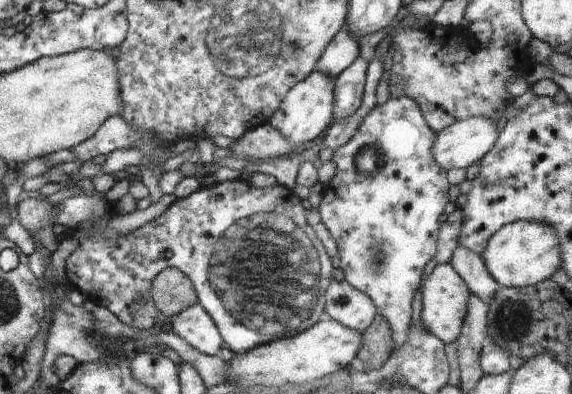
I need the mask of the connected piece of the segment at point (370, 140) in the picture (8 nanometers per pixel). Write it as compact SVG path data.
M405 96L390 97L383 105L376 105L361 122L359 129L357 129L355 135L351 137L351 141L347 141L343 147L338 147L334 151L332 161L336 165L336 173L333 179L331 179L328 184L324 185L321 203L317 208L320 219L337 244L339 259L341 259L338 269L343 271L343 275L345 275L344 279L347 280L349 285L355 287L355 289L368 294L373 300L373 305L376 305L376 313L387 319L387 323L389 323L389 327L391 328L391 339L393 339L392 353L395 353L395 349L401 347L401 345L409 339L409 329L411 329L412 326L411 315L413 313L413 297L419 289L419 285L421 285L421 275L423 275L425 265L429 263L431 257L436 256L437 247L435 247L435 245L437 245L437 233L440 233L439 217L441 217L445 205L449 203L449 197L447 197L447 189L449 189L447 171L440 165L437 165L437 162L433 159L432 148L435 144L436 137L437 134L429 127L427 119L420 109L419 103L413 101L413 99L409 99L409 97Z

